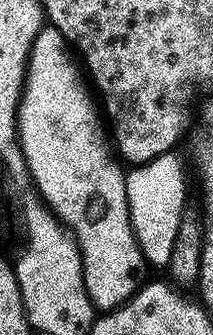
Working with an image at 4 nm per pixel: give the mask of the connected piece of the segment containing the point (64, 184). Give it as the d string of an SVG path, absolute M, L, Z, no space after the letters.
M51 26L41 28L32 43L31 54L28 55L24 93L20 96L20 107L16 110L16 134L31 183L40 199L75 238L76 245L80 248L86 290L93 306L105 313L125 304L140 289L140 275L146 269L146 261L136 241L128 213L125 165L114 155L97 101L96 104L92 101L93 93L85 77L82 74L80 77L73 61L75 59L70 53L70 45L62 38L61 32Z

